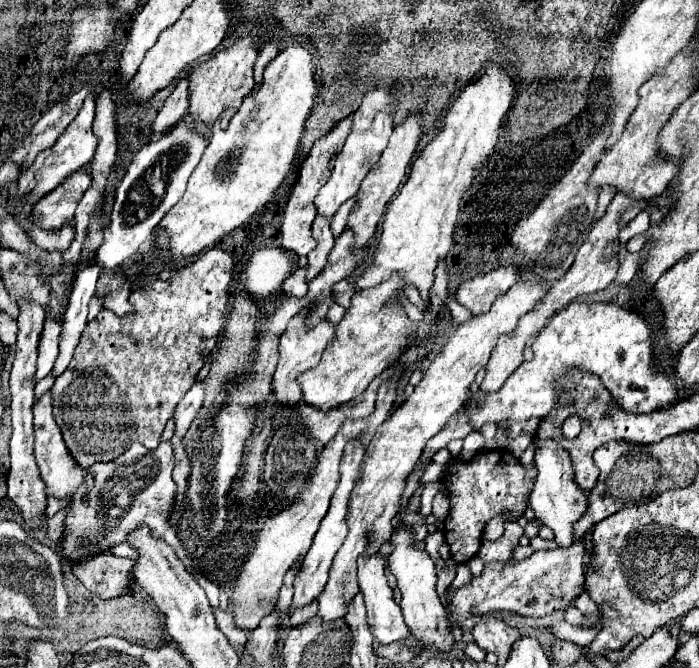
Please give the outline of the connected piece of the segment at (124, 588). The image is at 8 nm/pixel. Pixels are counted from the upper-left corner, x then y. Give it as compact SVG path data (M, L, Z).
M110 552L84 560L82 564L72 564L72 572L76 574L76 578L102 600L124 596L130 592L132 568L134 560L116 558Z

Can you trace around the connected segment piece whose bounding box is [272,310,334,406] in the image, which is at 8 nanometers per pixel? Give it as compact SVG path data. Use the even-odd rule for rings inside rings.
M308 310L300 312L300 316L296 316L296 320L292 322L292 328L288 328L288 332L280 338L280 346L278 346L278 364L276 370L272 374L272 390L276 396L278 406L294 406L302 400L300 396L300 388L296 384L296 376L312 366L316 366L320 362L320 356L324 352L324 348L328 346L328 340L332 340L332 330L334 324L330 324L328 320L320 320L320 324L312 330L306 328L308 324Z

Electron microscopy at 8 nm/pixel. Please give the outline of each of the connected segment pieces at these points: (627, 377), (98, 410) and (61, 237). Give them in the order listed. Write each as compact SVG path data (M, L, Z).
M572 302L568 308L554 314L546 328L534 338L532 352L534 358L530 362L522 362L520 368L502 386L502 390L494 392L488 396L488 400L470 410L470 418L474 420L476 428L486 422L496 424L504 418L512 418L514 422L522 422L532 416L544 418L552 408L565 407L568 395L557 392L555 385L572 366L596 372L602 384L610 390L616 404L632 414L646 414L672 406L678 396L672 386L674 378L654 366L652 330L636 312L624 310L618 304Z
M210 248L190 262L190 266L178 268L168 280L154 280L134 290L130 300L136 312L132 316L120 320L112 316L112 312L102 310L86 324L68 372L56 380L56 424L62 430L68 452L80 468L114 460L126 452L132 442L140 442L150 450L158 448L164 426L172 418L172 408L176 408L184 392L188 392L194 376L204 366L204 356L210 354L216 346L216 338L224 330L232 266L234 262L228 252Z
M32 224L28 234L36 246L40 246L44 250L58 250L58 252L64 252L68 248L68 244L74 240L72 228L62 228L58 232L44 232L42 228L36 228Z

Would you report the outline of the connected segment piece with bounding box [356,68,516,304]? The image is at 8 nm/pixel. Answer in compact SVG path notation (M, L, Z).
M488 68L480 80L462 88L460 96L444 116L444 126L422 150L418 160L414 160L410 178L402 186L400 194L388 204L378 248L374 250L370 264L356 278L358 290L376 286L388 280L392 272L398 272L406 286L418 288L424 304L430 302L434 270L452 246L460 198L470 188L482 164L494 152L504 116L510 110L514 96L516 82L504 68Z

